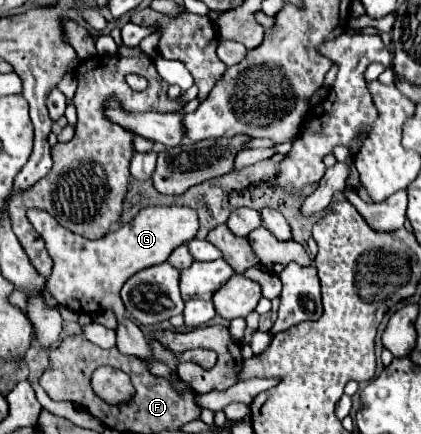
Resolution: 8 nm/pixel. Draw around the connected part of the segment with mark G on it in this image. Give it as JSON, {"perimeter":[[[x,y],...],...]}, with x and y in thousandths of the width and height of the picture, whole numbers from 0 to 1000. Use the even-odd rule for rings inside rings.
{"perimeter":[[[409,472],[409,477],[342,477],[342,482],[328,486],[328,495],[309,514],[290,518],[276,532],[261,532],[252,546],[228,551],[228,555],[200,551],[195,541],[181,541],[162,528],[147,528],[133,514],[133,505],[124,495],[114,495],[109,486],[71,482],[71,486],[62,486],[62,500],[67,500],[71,518],[81,523],[81,532],[105,551],[109,578],[119,583],[119,592],[128,601],[124,634],[109,652],[124,684],[143,703],[152,703],[152,707],[162,707],[181,721],[228,726],[228,721],[242,721],[242,717],[271,717],[276,730],[280,730],[280,744],[285,744],[280,758],[276,758],[280,804],[295,818],[314,818],[314,823],[337,827],[347,836],[347,850],[361,864],[399,873],[423,906],[456,901],[451,887],[423,869],[418,850],[409,850],[394,836],[366,827],[356,786],[342,776],[342,767],[314,740],[304,740],[295,730],[295,703],[290,703],[290,689],[285,689],[285,666],[290,666],[295,647],[309,643],[318,629],[328,629],[347,615],[390,606],[423,565],[447,560],[451,551],[466,546],[466,537],[470,537],[470,495],[466,495],[466,486],[451,482],[451,477],[423,477],[423,472]]]}

